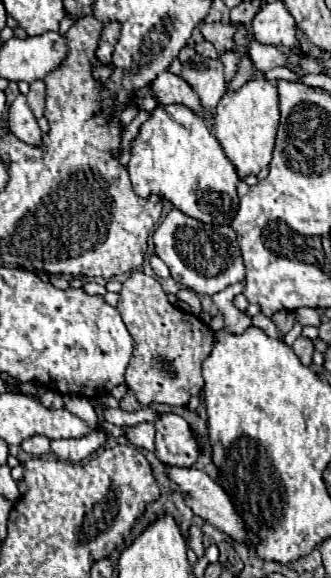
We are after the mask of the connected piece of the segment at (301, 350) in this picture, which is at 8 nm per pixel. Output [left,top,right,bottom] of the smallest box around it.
[292,336,314,366]

